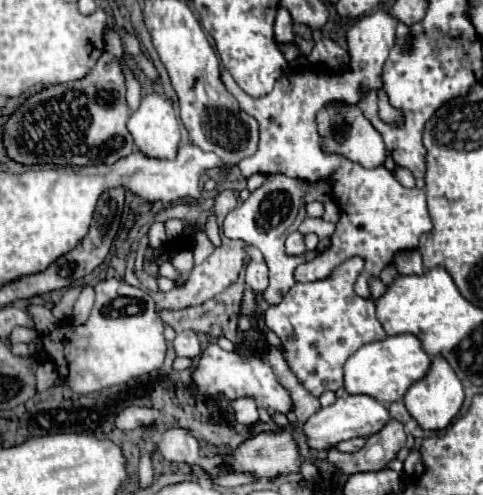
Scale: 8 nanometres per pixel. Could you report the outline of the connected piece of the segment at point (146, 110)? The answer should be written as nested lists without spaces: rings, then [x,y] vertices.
[[[150,93],[142,99],[138,111],[128,119],[128,131],[146,157],[174,159],[180,143],[180,127],[172,105],[160,95]]]

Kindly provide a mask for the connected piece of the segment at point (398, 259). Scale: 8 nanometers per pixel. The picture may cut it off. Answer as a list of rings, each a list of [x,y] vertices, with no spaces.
[[[402,249],[402,251],[398,251],[394,255],[394,259],[392,259],[392,265],[402,275],[418,275],[418,273],[424,273],[422,255],[418,253],[418,249]]]

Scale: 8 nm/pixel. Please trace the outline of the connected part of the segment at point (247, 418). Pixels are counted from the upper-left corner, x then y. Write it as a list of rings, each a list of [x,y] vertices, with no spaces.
[[[244,397],[240,400],[232,402],[232,408],[236,413],[236,421],[240,425],[254,425],[258,421],[258,411],[256,411],[256,404],[252,398]]]

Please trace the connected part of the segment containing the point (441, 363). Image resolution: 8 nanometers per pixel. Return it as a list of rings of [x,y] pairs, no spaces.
[[[436,355],[432,359],[428,373],[420,381],[416,381],[404,395],[406,409],[410,411],[410,415],[418,421],[422,429],[444,429],[460,411],[462,401],[464,401],[462,383],[458,375],[454,373],[454,369],[450,367],[450,363],[442,355]]]

